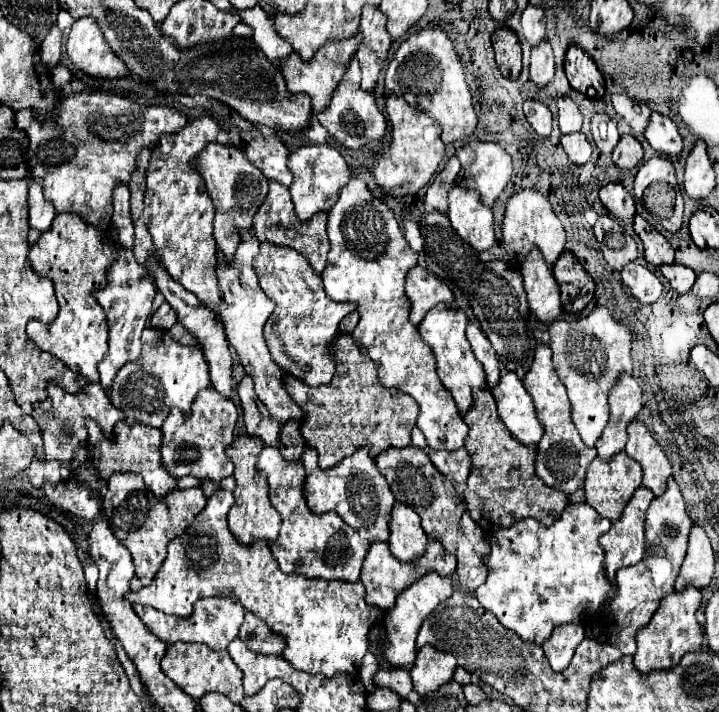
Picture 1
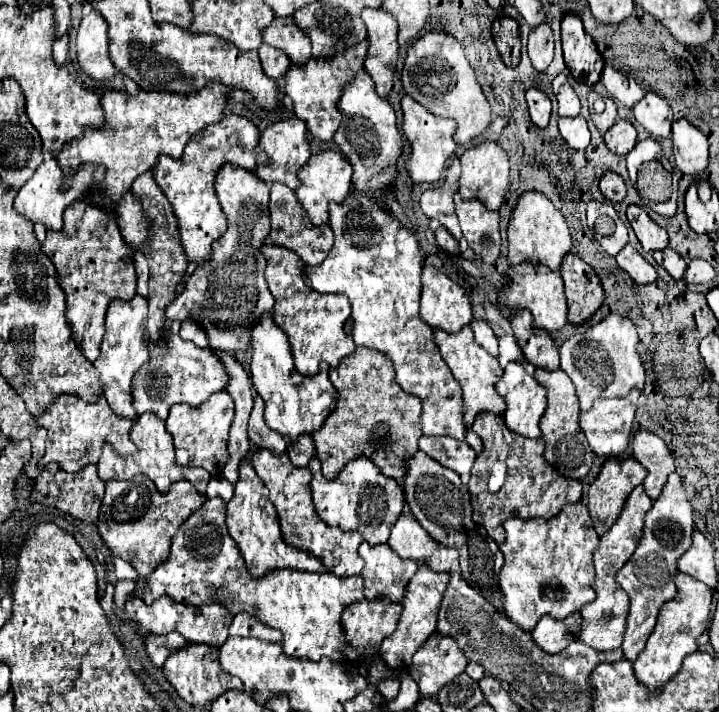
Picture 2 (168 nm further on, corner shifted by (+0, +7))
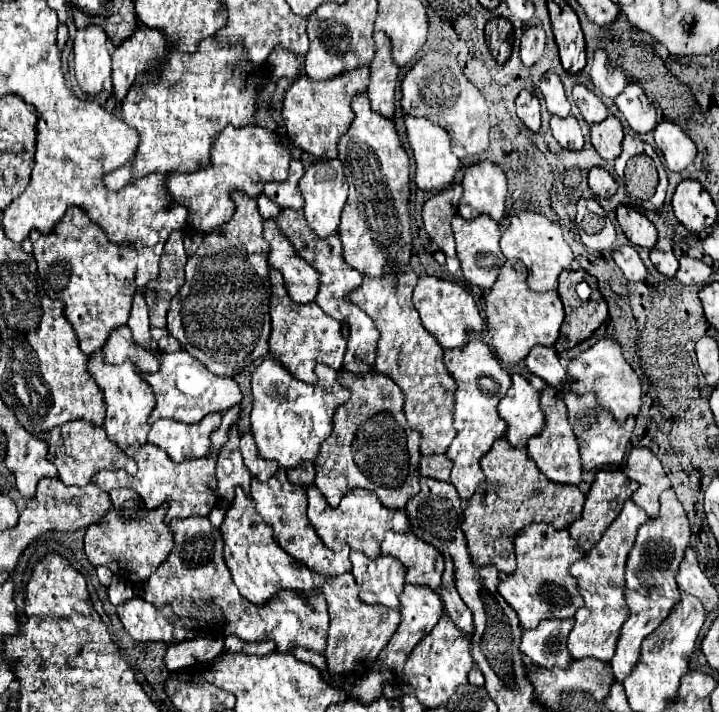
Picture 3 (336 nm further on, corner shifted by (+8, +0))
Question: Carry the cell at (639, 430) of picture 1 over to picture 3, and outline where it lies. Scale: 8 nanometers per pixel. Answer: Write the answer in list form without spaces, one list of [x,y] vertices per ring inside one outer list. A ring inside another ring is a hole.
[[[632,448],[626,458],[624,474],[640,484],[640,488],[632,494],[632,502],[640,506],[648,518],[656,518],[660,504],[660,494],[670,488],[670,480],[660,464],[660,460],[648,448]]]

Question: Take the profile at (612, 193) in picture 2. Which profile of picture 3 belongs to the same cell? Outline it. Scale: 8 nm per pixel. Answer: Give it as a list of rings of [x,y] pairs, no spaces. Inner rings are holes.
[[[594,166],[588,172],[588,184],[590,184],[590,190],[598,198],[610,198],[610,196],[616,194],[616,188],[618,188],[618,184],[614,182],[614,178],[608,174],[608,170],[600,168],[600,166]]]

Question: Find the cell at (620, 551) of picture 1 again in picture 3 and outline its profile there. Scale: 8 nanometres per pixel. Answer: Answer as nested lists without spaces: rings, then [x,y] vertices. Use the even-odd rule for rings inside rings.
[[[628,500],[618,514],[618,518],[610,524],[610,528],[602,534],[600,542],[576,562],[576,568],[570,568],[570,574],[574,576],[578,590],[584,598],[584,606],[576,612],[574,628],[568,636],[568,650],[572,658],[598,658],[602,662],[610,662],[616,650],[618,634],[622,624],[628,618],[628,604],[624,596],[624,568],[626,558],[634,546],[638,528],[648,520],[644,510],[640,510],[632,500]]]

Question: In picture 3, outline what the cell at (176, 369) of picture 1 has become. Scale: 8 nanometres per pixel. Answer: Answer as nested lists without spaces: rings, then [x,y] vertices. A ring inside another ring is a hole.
[[[184,350],[162,354],[162,358],[164,362],[160,366],[160,372],[144,378],[156,396],[156,408],[152,410],[148,420],[150,424],[160,418],[196,424],[210,412],[224,412],[242,402],[240,386],[232,378],[216,378],[216,374],[208,374],[206,366],[200,366],[200,362],[196,362],[196,358],[192,358],[190,354],[184,354]]]

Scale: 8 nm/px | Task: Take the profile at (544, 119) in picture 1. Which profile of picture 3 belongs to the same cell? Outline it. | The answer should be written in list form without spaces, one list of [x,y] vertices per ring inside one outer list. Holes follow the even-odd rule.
[[[522,90],[518,94],[518,98],[516,98],[516,114],[532,132],[540,130],[540,102],[532,92]]]

